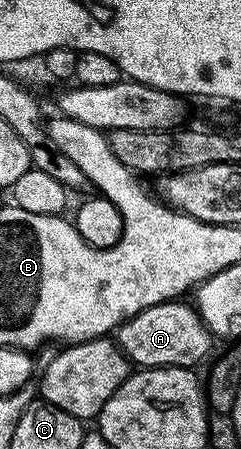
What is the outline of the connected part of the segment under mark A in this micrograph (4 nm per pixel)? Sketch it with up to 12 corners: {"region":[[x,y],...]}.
{"region":[[165,300],[115,333],[130,365],[192,368],[215,343],[192,303]]}

